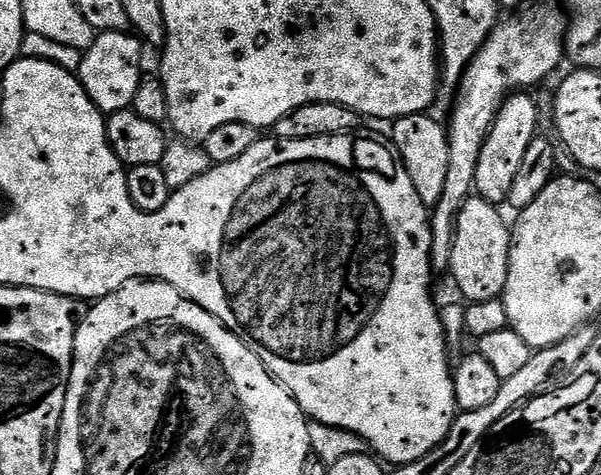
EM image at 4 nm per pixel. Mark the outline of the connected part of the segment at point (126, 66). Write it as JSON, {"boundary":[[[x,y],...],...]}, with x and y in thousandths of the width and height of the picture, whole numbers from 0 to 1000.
{"boundary":[[[218,65],[168,67],[133,120],[130,166],[156,223],[175,240],[211,236],[233,179],[233,101],[236,93]]]}

